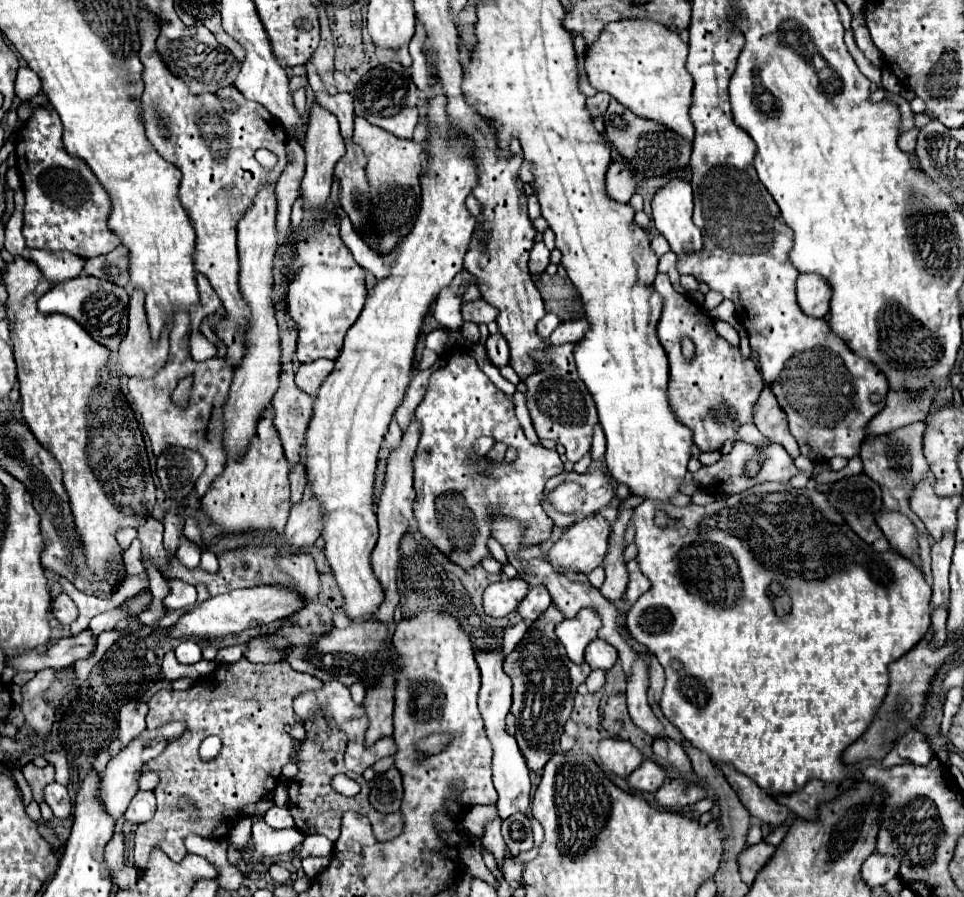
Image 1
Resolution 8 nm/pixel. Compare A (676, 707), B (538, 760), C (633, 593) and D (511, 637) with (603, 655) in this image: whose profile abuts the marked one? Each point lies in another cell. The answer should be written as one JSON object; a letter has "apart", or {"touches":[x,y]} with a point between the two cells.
{"A":"apart","B":{"touches":[588,664]},"C":"apart","D":"apart"}

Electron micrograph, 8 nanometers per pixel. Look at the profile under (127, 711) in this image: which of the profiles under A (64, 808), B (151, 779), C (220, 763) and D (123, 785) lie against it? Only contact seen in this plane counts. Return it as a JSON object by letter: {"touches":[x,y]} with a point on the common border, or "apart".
{"A":"apart","B":"apart","C":{"touches":[146,715]},"D":{"touches":[134,739]}}

